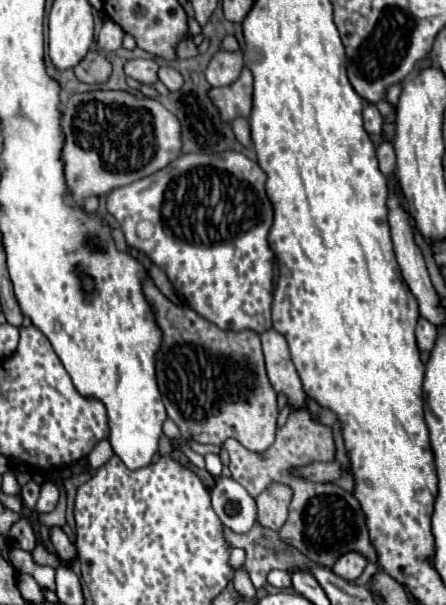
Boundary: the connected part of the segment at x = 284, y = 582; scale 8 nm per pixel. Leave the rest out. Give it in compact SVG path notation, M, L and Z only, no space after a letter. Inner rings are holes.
M272 569L268 573L268 583L276 589L290 589L292 581L290 581L290 573L288 571L280 571L280 569Z

